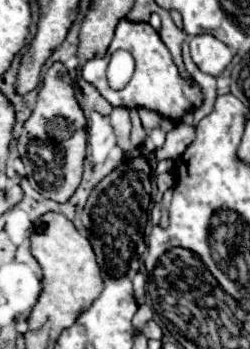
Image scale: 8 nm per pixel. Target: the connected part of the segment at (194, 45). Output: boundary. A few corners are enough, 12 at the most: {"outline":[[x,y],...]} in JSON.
{"outline":[[213,34],[193,36],[193,62],[219,76],[233,58]]}

